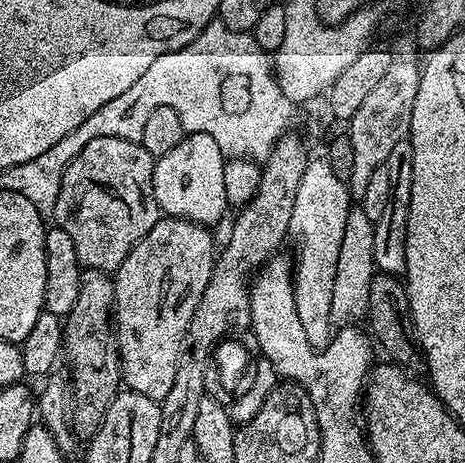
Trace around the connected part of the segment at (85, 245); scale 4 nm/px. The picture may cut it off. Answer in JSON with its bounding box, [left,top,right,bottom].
[52,137,160,274]

